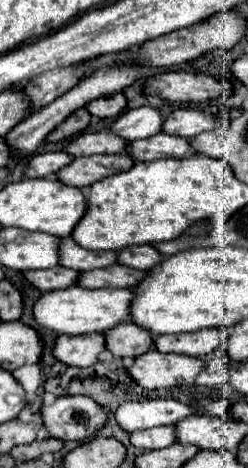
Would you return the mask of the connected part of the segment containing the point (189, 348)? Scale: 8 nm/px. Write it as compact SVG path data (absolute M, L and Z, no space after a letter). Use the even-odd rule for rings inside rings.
M207 328L207 330L183 332L183 334L163 334L163 336L155 336L155 348L159 352L175 352L175 354L201 358L213 352L225 336L227 332L221 328Z

